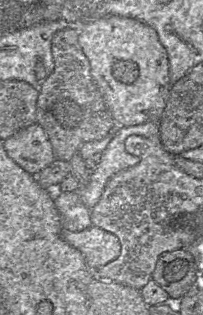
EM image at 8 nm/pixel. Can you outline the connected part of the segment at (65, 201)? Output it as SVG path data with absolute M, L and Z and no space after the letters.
M78 191L62 192L54 203L63 230L80 232L92 226L91 210L83 203Z

